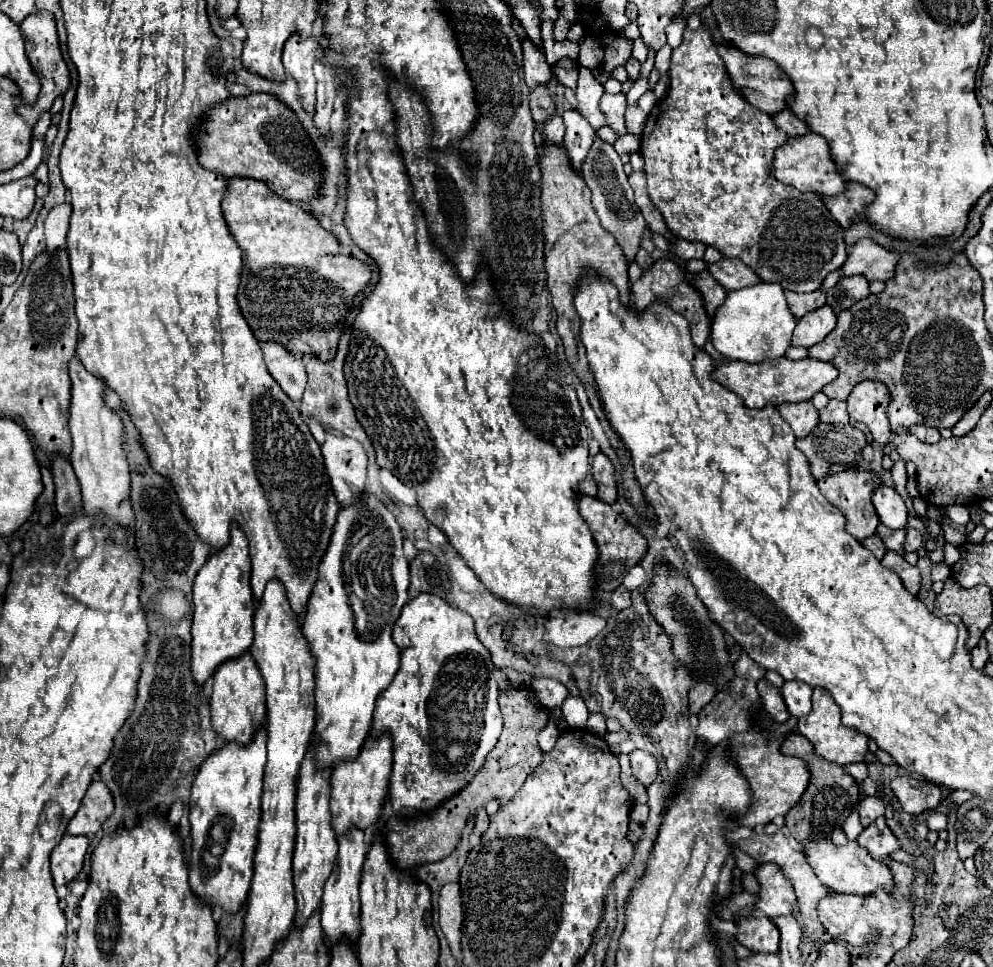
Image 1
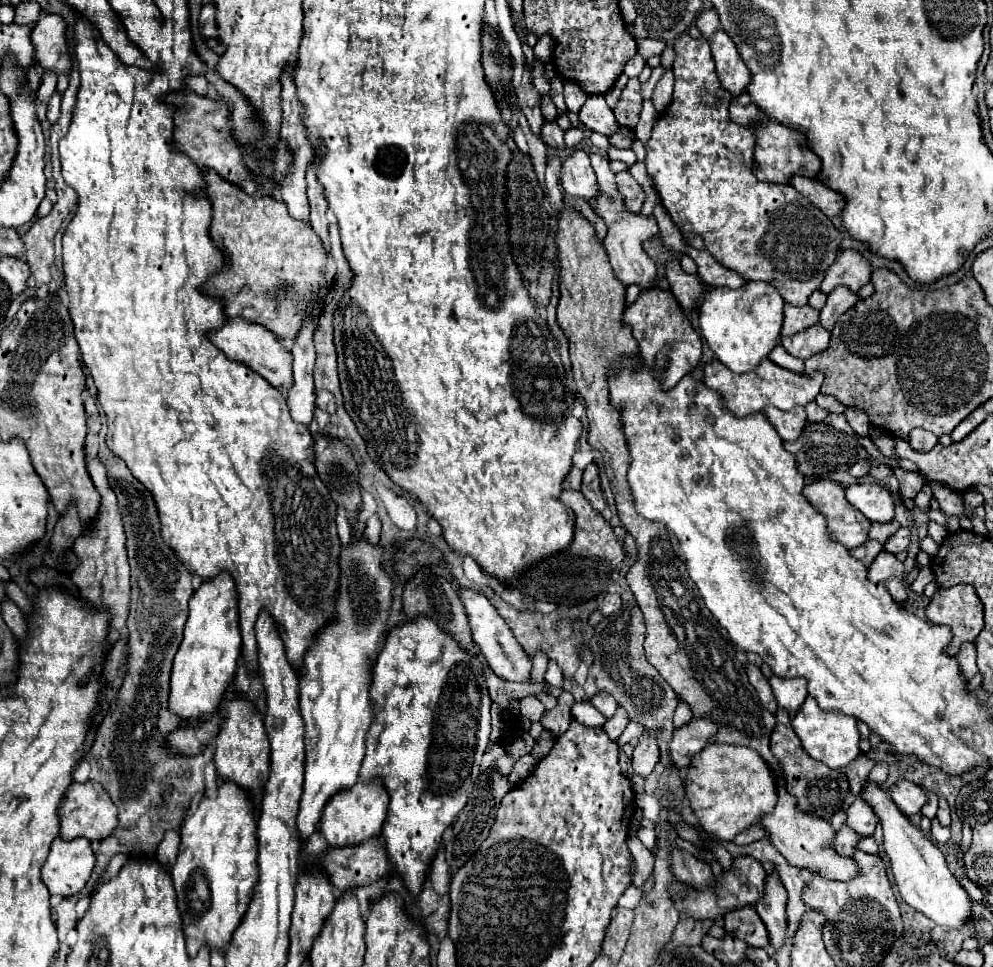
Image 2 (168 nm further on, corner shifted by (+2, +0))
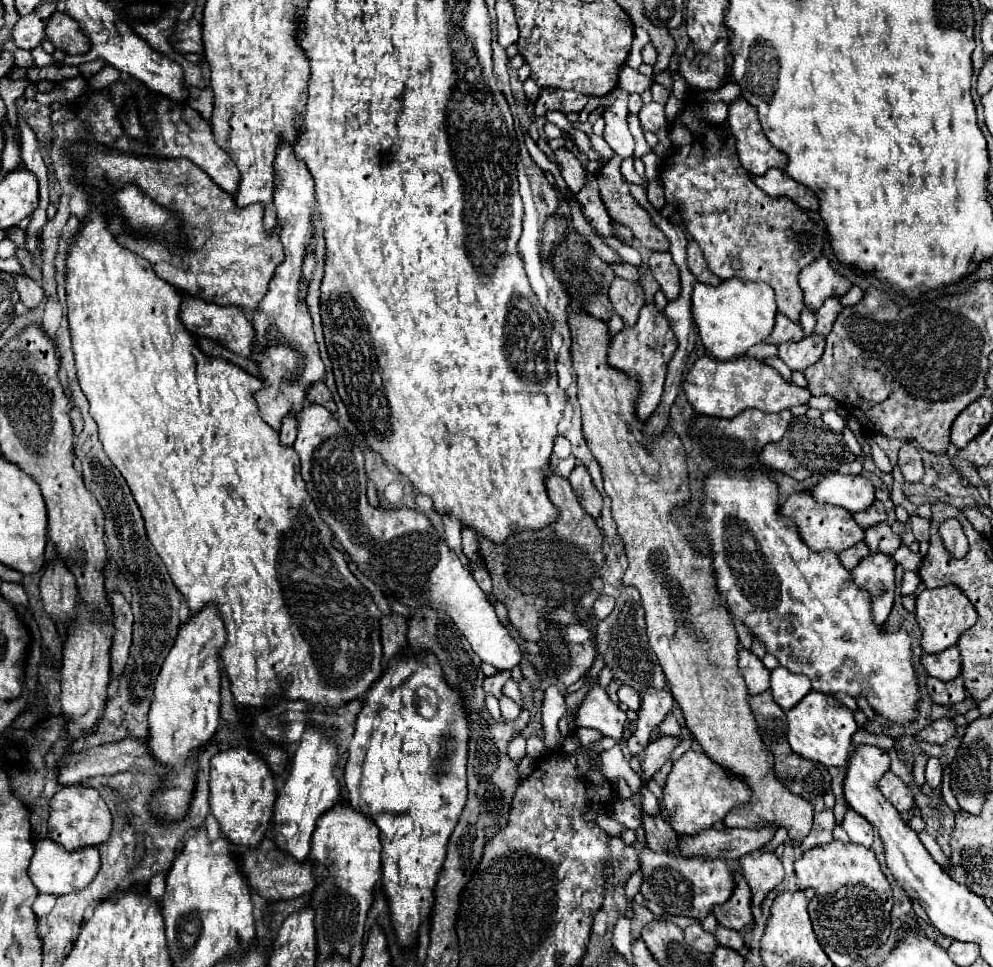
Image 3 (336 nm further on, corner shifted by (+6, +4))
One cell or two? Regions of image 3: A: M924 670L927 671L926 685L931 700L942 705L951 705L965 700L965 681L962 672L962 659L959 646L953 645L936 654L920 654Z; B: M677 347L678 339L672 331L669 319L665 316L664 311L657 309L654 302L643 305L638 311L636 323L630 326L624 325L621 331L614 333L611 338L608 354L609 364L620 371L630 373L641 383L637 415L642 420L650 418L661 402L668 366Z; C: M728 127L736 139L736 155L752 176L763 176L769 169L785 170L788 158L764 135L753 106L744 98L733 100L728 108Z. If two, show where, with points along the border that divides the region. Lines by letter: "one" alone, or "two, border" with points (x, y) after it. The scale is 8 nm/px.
A: two, border (960, 675), (955, 676), (951, 680), (941, 680), (935, 676), (928, 676)
B: one
C: one

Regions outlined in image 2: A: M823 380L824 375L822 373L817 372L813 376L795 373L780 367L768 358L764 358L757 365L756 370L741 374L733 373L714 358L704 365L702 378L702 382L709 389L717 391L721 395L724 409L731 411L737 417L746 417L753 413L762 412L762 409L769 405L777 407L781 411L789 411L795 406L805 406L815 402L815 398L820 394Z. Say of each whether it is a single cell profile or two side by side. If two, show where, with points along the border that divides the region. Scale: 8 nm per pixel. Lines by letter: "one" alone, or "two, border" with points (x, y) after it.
A: one

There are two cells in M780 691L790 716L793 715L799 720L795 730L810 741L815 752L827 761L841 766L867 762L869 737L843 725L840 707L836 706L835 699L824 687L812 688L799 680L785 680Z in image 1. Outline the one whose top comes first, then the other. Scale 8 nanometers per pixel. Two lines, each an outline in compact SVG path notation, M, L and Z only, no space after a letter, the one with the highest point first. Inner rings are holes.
M785 680L780 691L790 716L803 718L811 712L814 688L799 680Z
M824 687L814 688L811 712L798 720L795 729L797 733L808 739L815 752L818 752L827 761L841 766L867 762L869 737L855 731L854 728L847 728L843 725L840 707L836 706L835 699L824 690Z

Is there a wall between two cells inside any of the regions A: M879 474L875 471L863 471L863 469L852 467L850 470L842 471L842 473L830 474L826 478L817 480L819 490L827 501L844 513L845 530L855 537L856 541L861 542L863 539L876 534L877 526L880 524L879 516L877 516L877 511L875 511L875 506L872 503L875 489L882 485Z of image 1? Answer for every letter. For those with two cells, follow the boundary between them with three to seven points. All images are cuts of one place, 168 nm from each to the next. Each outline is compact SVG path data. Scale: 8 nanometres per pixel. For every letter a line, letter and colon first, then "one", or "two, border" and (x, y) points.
A: one

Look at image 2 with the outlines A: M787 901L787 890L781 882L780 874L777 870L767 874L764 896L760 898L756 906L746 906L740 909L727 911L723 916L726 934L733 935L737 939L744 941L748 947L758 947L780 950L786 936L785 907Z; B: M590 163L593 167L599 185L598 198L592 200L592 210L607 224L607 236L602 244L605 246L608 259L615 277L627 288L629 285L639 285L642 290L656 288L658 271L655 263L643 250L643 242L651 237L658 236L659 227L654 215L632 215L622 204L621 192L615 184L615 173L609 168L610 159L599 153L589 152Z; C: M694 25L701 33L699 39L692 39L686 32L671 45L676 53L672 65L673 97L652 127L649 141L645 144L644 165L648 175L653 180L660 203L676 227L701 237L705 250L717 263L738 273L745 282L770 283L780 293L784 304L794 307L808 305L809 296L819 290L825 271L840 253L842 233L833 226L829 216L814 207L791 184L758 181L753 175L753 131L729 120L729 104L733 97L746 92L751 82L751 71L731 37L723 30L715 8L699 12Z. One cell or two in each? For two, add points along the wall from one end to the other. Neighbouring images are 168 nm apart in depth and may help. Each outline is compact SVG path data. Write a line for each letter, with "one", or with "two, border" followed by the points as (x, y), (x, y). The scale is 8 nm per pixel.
A: two, border (755, 906), (754, 908), (768, 933), (771, 946)
B: one
C: two, border (701, 36), (710, 48), (718, 82), (733, 96)

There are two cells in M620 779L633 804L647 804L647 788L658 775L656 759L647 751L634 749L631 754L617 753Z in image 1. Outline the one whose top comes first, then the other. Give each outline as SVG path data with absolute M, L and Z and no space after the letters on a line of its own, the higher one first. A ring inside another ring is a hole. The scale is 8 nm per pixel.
M634 749L634 751L629 754L629 760L635 779L637 779L643 787L649 788L658 775L656 759L647 751Z
M617 753L619 768L620 768L620 779L622 785L627 789L629 796L633 804L647 804L649 796L647 794L647 788L643 787L641 783L635 779L633 775L633 769L631 769L631 762L629 760L629 754Z

